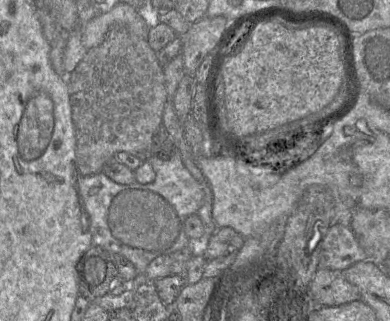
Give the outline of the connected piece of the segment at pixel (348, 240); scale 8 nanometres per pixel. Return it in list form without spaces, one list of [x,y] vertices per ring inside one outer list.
[[[333,223],[322,242],[318,269],[343,271],[367,259],[351,227]]]

